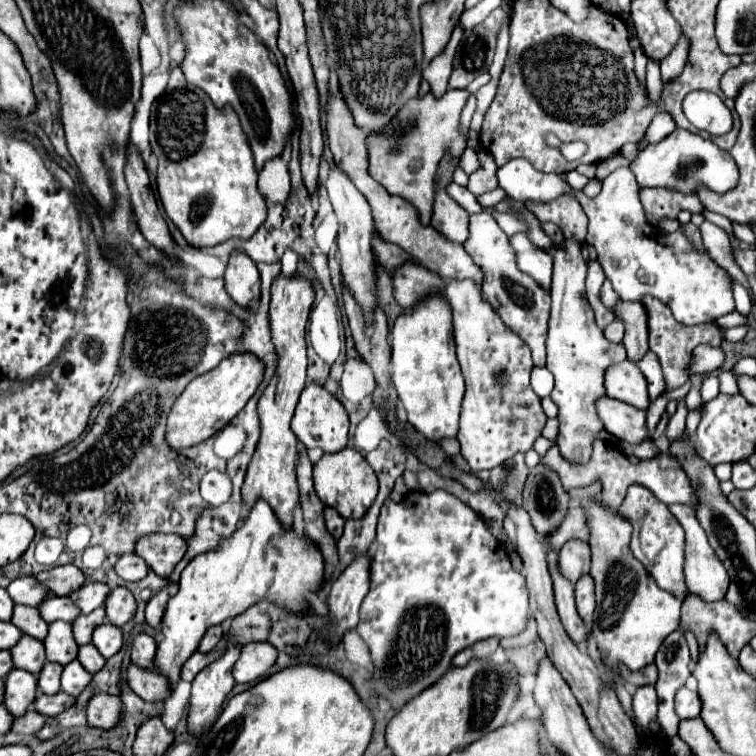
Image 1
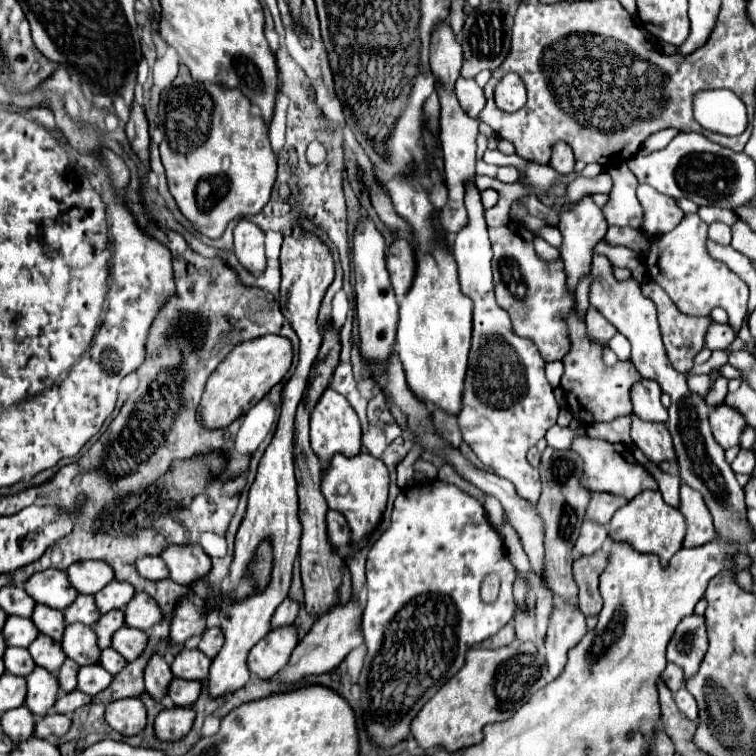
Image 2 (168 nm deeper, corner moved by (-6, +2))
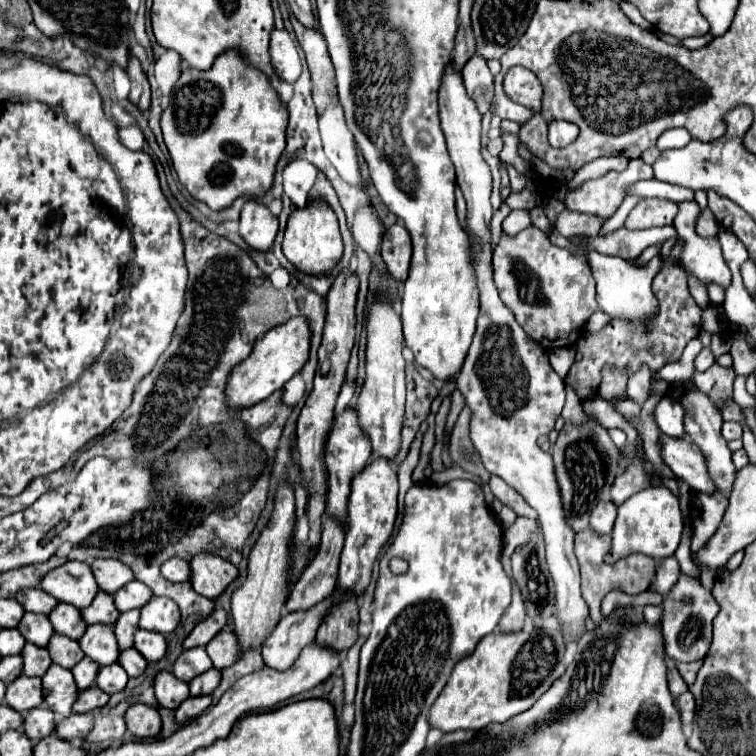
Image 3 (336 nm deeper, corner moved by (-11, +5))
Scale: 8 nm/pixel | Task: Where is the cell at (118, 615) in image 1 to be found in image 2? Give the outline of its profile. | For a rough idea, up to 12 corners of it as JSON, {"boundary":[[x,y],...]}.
{"boundary":[[146,593],[126,605],[126,625],[148,631],[162,609]]}

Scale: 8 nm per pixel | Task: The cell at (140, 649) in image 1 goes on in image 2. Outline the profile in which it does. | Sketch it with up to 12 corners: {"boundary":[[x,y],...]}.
{"boundary":[[154,655],[144,671],[146,693],[162,701],[174,679],[170,665]]}

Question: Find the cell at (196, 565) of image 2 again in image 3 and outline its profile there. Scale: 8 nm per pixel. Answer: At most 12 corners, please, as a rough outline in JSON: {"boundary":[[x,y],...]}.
{"boundary":[[217,554],[189,560],[191,586],[215,600],[237,568]]}

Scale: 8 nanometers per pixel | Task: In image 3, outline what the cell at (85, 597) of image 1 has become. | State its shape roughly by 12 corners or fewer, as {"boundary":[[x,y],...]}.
{"boundary":[[133,580],[113,594],[119,612],[145,606],[153,592]]}

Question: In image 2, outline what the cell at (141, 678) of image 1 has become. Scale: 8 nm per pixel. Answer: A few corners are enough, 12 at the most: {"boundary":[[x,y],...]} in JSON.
{"boundary":[[172,679],[168,699],[174,705],[194,705],[202,681]]}

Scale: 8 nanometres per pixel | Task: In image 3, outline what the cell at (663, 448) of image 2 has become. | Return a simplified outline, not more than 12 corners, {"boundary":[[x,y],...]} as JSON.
{"boundary":[[659,434],[663,462],[691,490],[715,490],[705,458],[685,438]]}

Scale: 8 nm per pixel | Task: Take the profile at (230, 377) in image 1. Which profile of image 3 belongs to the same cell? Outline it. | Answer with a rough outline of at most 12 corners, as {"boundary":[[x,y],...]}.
{"boundary":[[305,318],[271,328],[225,384],[229,408],[251,408],[309,358]]}

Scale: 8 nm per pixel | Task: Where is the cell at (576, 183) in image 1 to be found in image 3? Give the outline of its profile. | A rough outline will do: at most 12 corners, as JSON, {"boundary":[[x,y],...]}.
{"boundary":[[569,122],[549,124],[549,144],[565,148],[575,142],[579,128]]}

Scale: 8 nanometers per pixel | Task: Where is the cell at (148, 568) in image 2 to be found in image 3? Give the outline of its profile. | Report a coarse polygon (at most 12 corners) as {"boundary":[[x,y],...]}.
{"boundary":[[169,558],[161,574],[169,582],[189,580],[189,564],[183,558]]}

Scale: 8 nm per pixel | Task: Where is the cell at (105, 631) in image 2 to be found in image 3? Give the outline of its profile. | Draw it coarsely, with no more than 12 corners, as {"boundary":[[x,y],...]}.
{"boundary":[[139,610],[119,614],[113,624],[119,650],[133,646]]}

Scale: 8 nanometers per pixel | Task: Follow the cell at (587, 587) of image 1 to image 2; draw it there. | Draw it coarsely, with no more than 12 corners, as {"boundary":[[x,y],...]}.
{"boundary":[[608,551],[574,559],[578,607],[586,617],[602,609],[598,577]]}

